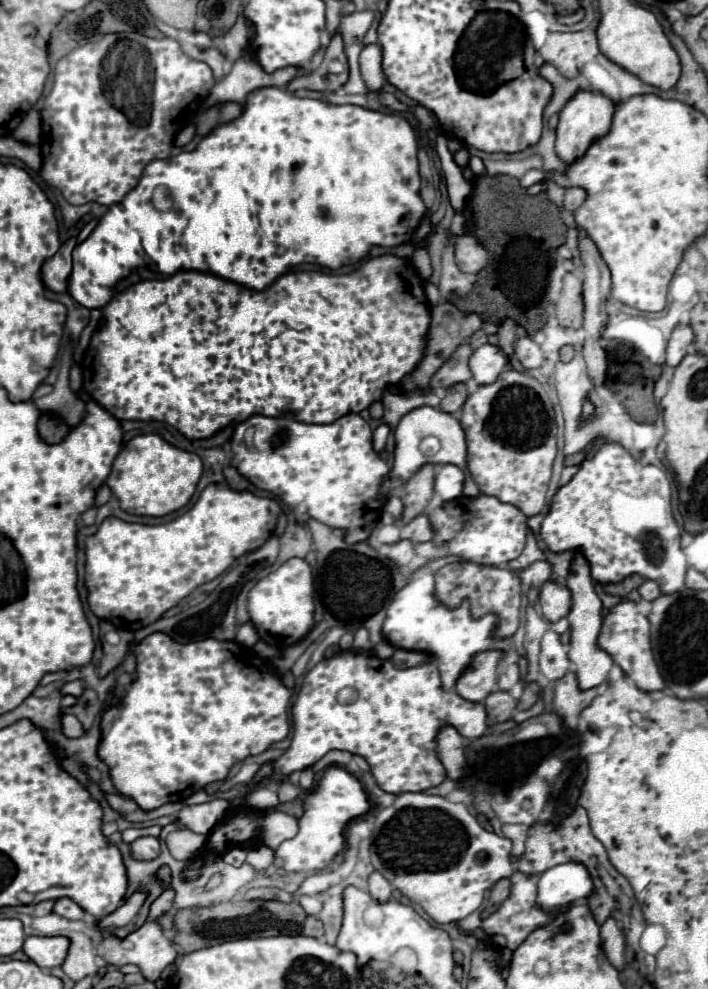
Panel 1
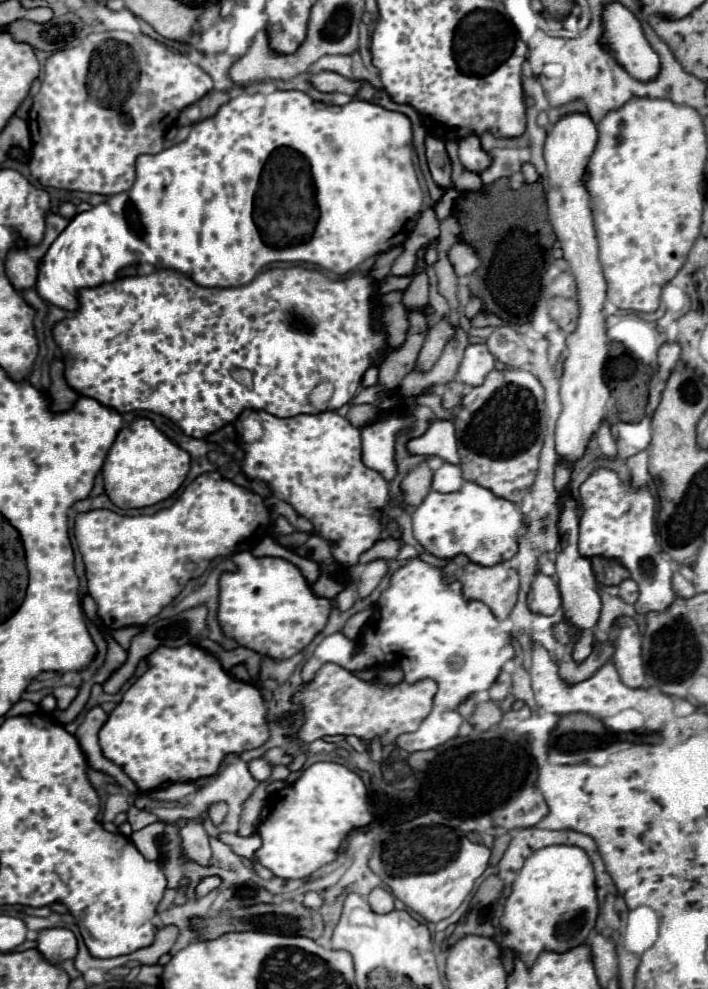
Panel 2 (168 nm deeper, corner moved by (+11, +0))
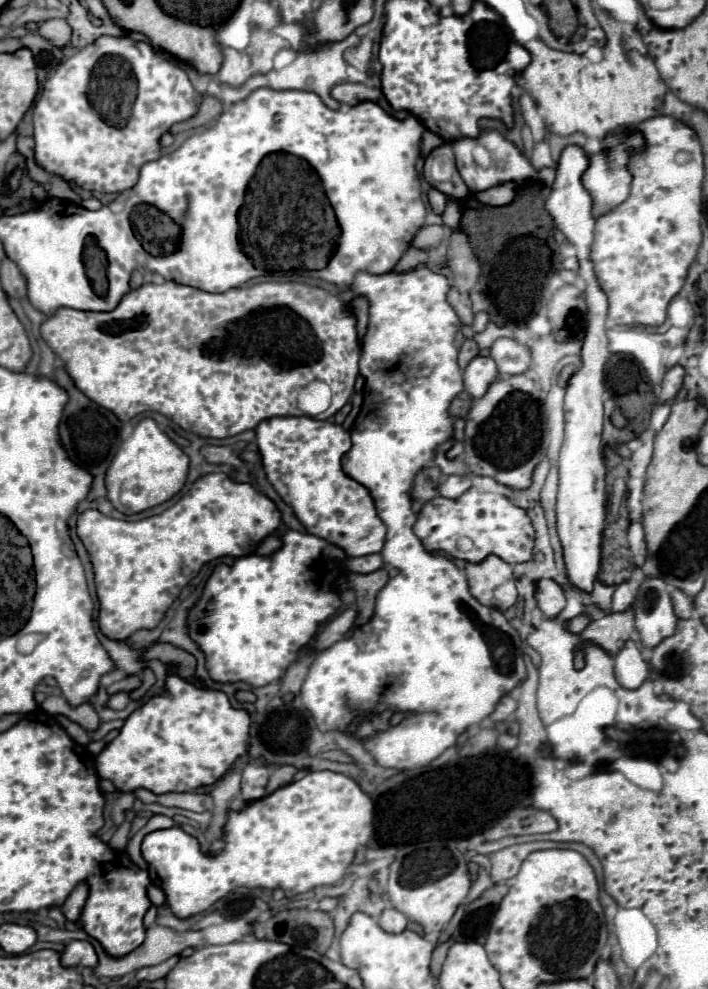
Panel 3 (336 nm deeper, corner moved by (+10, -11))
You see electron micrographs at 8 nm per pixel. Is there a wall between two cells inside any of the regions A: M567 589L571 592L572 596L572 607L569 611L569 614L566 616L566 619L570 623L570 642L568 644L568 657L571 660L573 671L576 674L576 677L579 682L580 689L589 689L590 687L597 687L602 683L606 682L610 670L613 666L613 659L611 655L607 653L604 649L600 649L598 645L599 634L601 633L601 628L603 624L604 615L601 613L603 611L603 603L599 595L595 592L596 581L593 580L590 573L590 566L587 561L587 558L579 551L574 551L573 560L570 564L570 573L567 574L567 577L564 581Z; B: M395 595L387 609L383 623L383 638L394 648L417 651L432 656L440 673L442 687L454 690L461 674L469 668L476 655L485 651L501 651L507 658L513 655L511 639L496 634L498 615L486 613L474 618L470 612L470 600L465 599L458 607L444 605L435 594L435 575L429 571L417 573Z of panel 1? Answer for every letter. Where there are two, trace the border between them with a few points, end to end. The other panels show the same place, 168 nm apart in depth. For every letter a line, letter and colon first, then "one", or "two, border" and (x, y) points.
A: one
B: one

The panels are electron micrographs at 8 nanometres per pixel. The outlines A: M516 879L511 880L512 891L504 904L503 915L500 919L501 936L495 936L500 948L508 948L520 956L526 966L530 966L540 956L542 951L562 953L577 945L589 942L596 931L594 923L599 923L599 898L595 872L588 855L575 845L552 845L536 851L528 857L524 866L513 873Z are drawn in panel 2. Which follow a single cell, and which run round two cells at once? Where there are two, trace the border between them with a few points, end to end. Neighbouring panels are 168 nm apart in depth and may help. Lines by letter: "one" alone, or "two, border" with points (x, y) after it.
A: one

